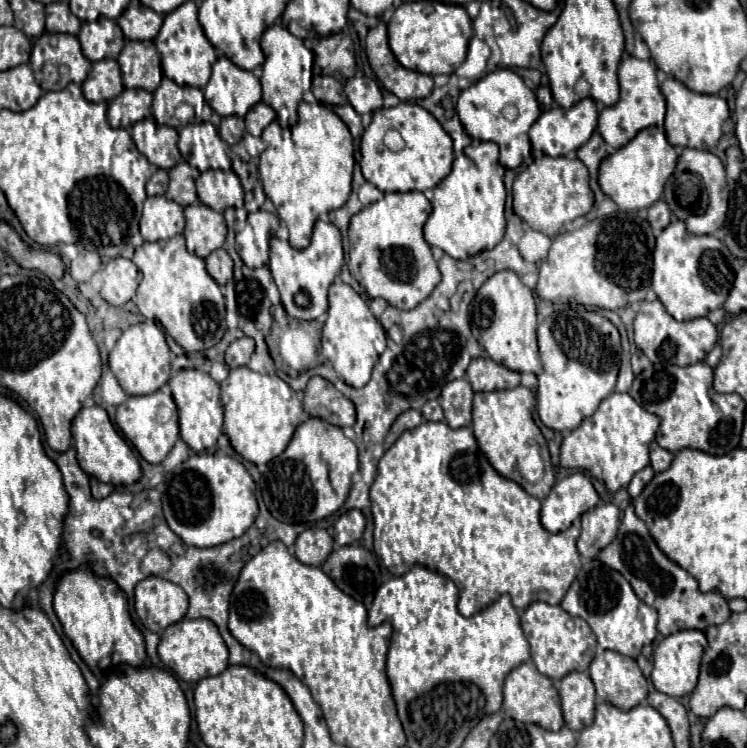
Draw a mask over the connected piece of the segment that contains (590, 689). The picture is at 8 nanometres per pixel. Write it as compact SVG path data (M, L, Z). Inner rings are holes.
M572 671L558 683L564 721L570 729L580 731L594 721L596 689L588 673Z

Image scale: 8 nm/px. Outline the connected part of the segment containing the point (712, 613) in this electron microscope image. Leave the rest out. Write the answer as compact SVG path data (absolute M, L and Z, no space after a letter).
M628 505L618 529L616 539L598 553L598 559L616 569L634 589L634 593L658 611L658 631L662 635L672 635L680 629L700 629L706 631L710 625L722 625L730 617L726 599L720 593L700 593L698 581L684 571L680 565L664 557L652 539L646 523L636 515L634 505Z

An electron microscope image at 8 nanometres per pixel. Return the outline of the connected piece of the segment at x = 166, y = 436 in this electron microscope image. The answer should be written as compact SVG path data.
M168 385L150 395L128 397L122 405L118 405L114 420L122 435L152 465L162 463L166 455L172 451L174 443L178 441L178 409L172 401Z

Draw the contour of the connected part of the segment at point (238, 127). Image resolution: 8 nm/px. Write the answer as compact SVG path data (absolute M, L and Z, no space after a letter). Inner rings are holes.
M236 115L224 117L222 123L220 123L220 127L218 127L218 133L220 133L220 137L222 137L226 143L234 145L234 143L240 141L242 135L244 135L244 119L242 119L242 117L236 117Z

